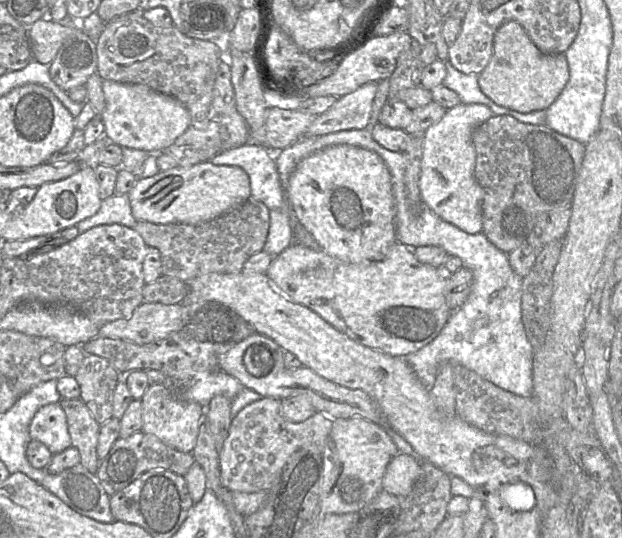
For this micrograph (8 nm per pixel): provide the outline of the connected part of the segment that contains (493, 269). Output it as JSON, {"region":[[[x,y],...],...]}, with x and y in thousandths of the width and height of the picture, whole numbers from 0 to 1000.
{"region":[[[595,236],[580,242],[550,242],[516,253],[487,253],[452,281],[431,279],[444,301],[455,351],[479,303],[527,271],[559,268],[606,284],[629,323],[635,372],[637,446],[658,461],[706,457],[720,474],[743,483],[744,496],[757,502],[760,528],[748,563],[730,576],[707,619],[685,643],[650,664],[686,725],[693,725],[709,675],[740,677],[772,697],[799,719],[838,738],[855,738],[855,669],[859,652],[847,630],[839,599],[839,515],[818,491],[817,474],[797,461],[773,431],[752,435],[711,409],[678,375],[662,381],[651,361],[650,320],[653,290],[609,270],[598,255]]]}

